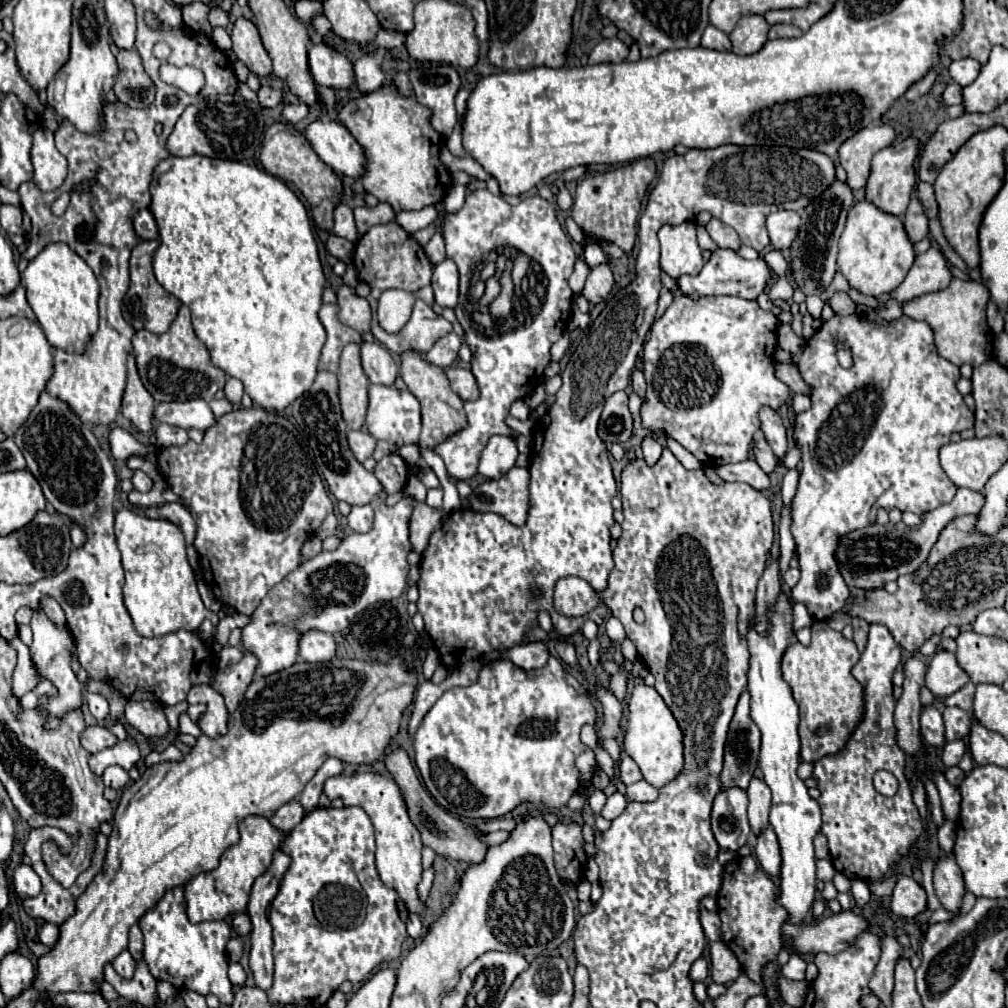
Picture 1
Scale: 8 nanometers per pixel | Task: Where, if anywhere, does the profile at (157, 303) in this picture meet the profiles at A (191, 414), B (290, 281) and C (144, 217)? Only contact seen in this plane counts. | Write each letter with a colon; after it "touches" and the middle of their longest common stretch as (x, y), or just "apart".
A: apart
B: touches (157, 279)
C: touches (148, 239)

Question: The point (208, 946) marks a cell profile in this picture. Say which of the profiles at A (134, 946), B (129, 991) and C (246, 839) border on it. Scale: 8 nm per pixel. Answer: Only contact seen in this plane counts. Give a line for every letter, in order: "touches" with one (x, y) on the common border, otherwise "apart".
A: touches (143, 938)
B: touches (149, 969)
C: touches (187, 915)

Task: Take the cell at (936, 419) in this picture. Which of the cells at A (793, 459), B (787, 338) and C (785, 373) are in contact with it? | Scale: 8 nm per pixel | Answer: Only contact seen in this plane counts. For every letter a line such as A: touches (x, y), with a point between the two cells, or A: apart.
A: touches (801, 452)
B: touches (802, 350)
C: touches (805, 381)

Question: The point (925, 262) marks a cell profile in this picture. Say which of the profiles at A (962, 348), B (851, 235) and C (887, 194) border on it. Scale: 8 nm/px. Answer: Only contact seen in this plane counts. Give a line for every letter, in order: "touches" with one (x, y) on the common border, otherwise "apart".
A: touches (928, 292)
B: touches (905, 275)
C: apart

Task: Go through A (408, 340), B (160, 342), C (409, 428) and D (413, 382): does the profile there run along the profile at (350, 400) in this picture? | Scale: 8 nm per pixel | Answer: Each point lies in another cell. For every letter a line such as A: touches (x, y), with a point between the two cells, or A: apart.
A: apart
B: apart
C: touches (367, 406)
D: apart

